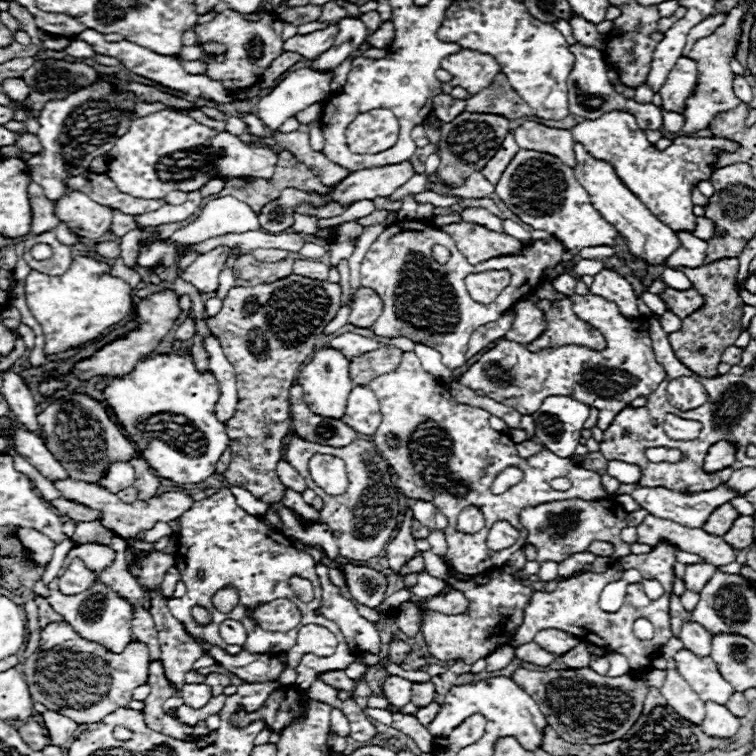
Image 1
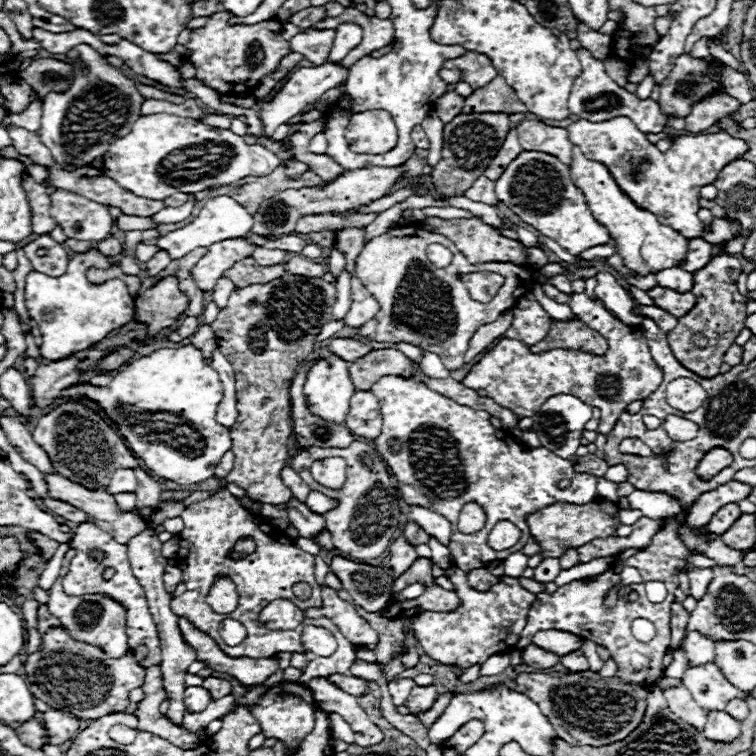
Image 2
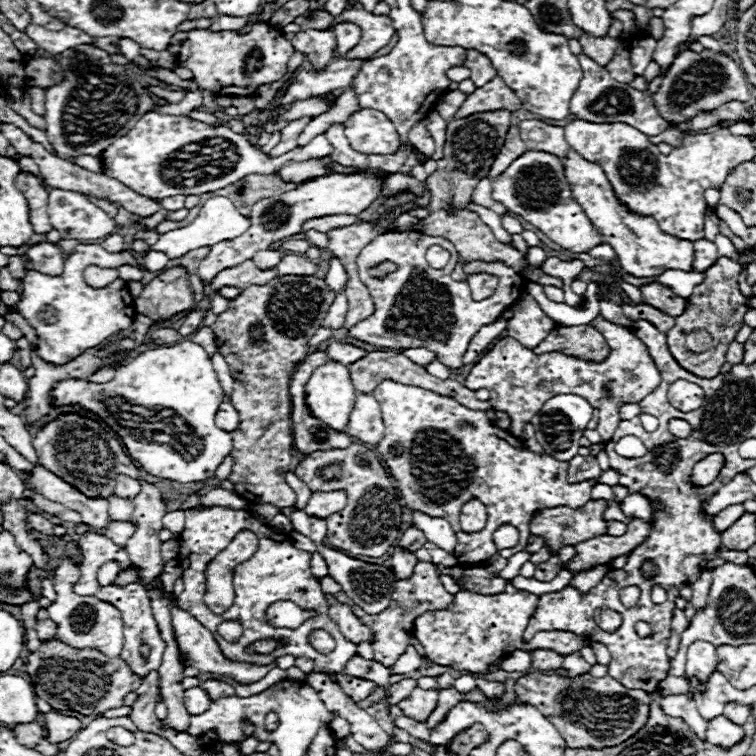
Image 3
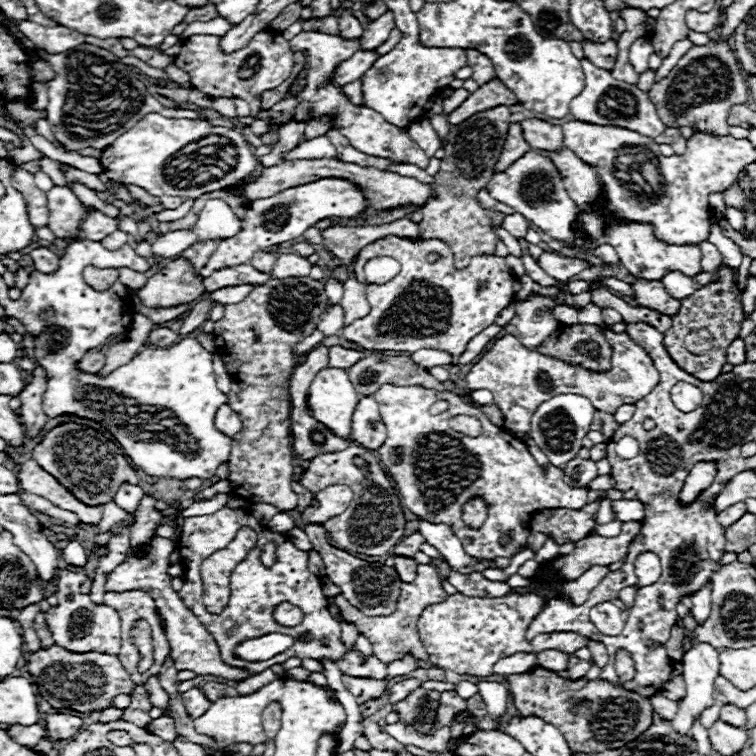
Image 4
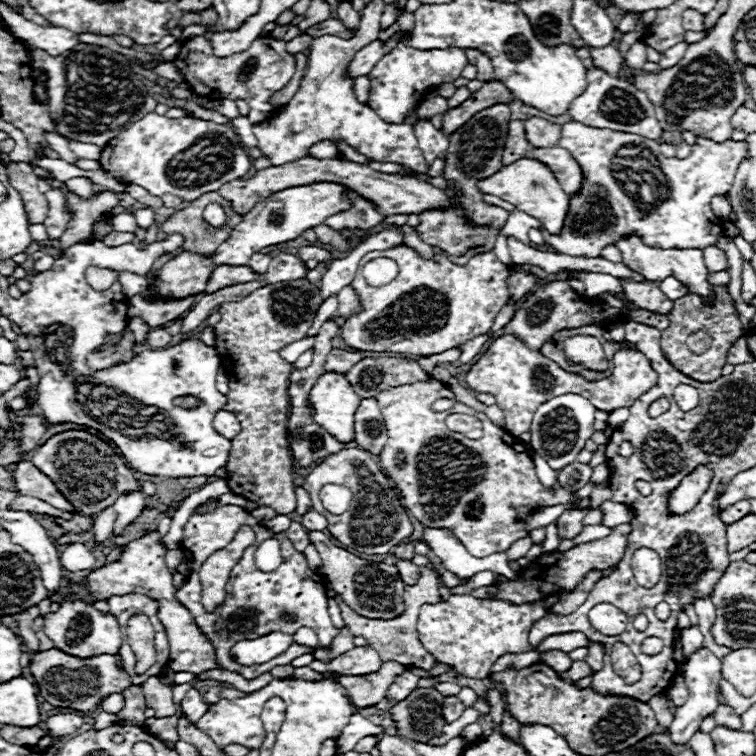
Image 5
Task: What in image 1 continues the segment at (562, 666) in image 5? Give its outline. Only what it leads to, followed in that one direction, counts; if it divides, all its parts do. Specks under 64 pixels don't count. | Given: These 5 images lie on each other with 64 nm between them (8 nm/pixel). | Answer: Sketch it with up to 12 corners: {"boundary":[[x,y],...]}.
{"boundary":[[522,644],[514,650],[516,658],[550,666],[554,654],[538,644]]}

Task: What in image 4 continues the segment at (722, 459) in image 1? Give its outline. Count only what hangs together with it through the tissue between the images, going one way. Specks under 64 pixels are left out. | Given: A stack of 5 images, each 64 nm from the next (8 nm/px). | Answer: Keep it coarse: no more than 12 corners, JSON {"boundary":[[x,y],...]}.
{"boundary":[[714,462],[696,464],[680,490],[680,504],[690,504],[714,480]]}

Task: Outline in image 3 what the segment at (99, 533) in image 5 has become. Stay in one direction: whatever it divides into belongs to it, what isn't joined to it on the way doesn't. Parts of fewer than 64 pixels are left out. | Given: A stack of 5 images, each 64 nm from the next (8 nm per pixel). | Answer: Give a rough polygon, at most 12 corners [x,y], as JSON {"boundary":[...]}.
{"boundary":[[116,496],[108,498],[112,520],[130,520],[134,504]]}

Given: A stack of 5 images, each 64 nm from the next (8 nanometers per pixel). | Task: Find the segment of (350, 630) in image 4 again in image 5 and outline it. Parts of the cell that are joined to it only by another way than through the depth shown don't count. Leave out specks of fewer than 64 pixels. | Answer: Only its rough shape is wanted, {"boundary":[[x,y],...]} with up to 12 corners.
{"boundary":[[348,628],[340,630],[340,636],[332,640],[326,650],[330,658],[340,656],[354,648],[354,636]]}

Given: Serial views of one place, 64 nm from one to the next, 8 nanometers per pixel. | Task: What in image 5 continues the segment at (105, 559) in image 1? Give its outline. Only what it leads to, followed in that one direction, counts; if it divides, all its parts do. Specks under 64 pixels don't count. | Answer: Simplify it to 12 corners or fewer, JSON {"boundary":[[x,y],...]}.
{"boundary":[[84,600],[44,616],[54,648],[70,656],[120,650],[120,626]]}

